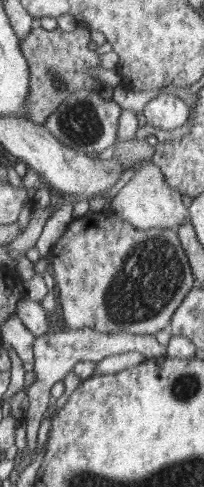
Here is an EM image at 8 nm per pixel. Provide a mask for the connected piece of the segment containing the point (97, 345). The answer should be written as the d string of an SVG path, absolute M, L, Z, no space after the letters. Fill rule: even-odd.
M90 328L58 330L52 332L52 335L35 337L33 348L34 370L29 376L30 387L28 387L28 391L25 391L29 399L29 406L24 415L27 424L26 446L28 455L33 455L38 446L38 430L43 419L42 414L52 403L50 397L52 386L63 380L78 361L102 363L104 359L116 354L130 353L131 351L140 351L142 355L147 355L148 359L160 358L166 354L164 346L156 341L155 334L126 333L124 331L122 333L100 333Z

